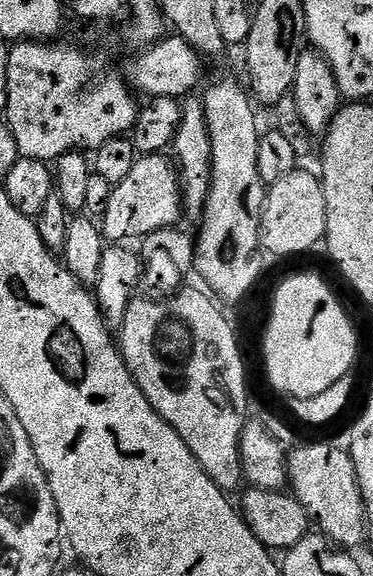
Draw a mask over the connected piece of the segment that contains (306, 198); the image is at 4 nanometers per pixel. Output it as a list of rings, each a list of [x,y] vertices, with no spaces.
[[[298,170],[268,185],[265,210],[261,213],[261,247],[273,256],[301,256],[320,245],[327,226],[325,188],[316,171]]]

